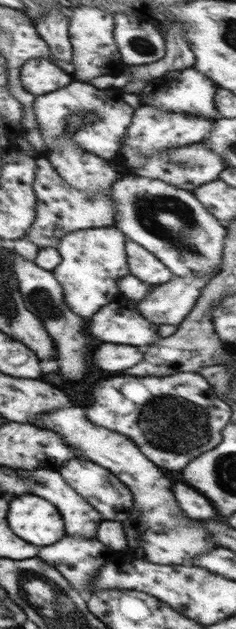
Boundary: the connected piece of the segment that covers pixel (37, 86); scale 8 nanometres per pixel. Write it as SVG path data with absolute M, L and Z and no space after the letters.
M36 58L23 63L20 81L24 89L39 96L56 91L74 80L60 66L48 58Z

